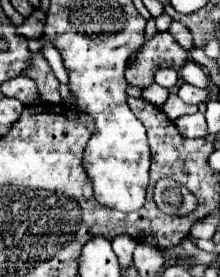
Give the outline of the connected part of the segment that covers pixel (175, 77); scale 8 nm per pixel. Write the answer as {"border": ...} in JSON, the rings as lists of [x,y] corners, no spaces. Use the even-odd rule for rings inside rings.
{"border":[[[159,69],[155,73],[155,83],[159,83],[161,87],[173,89],[179,83],[179,73],[175,69]]]}

